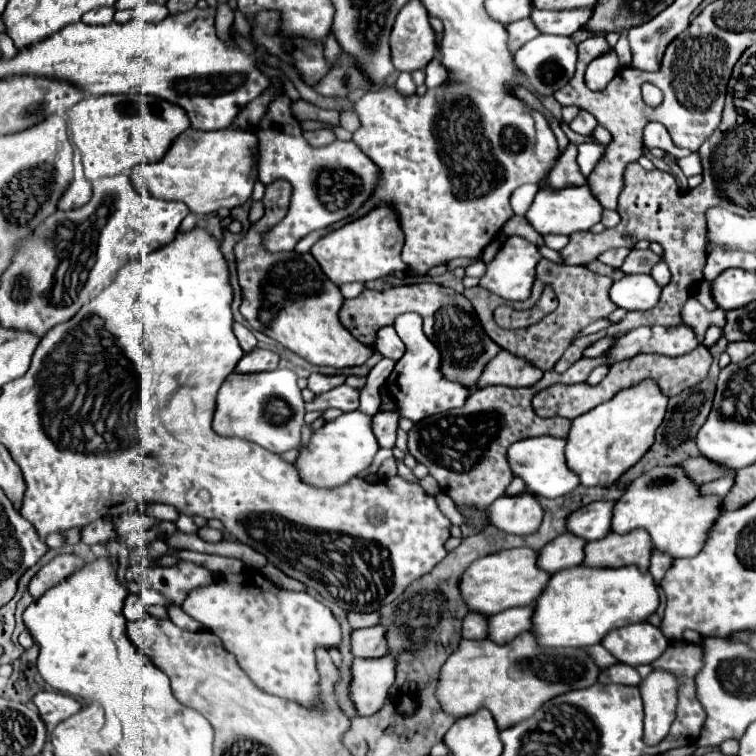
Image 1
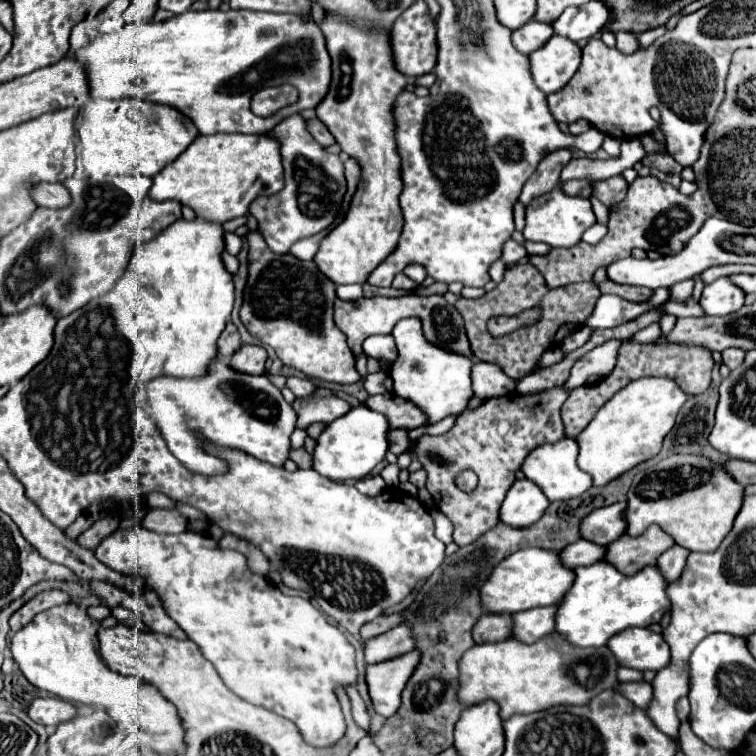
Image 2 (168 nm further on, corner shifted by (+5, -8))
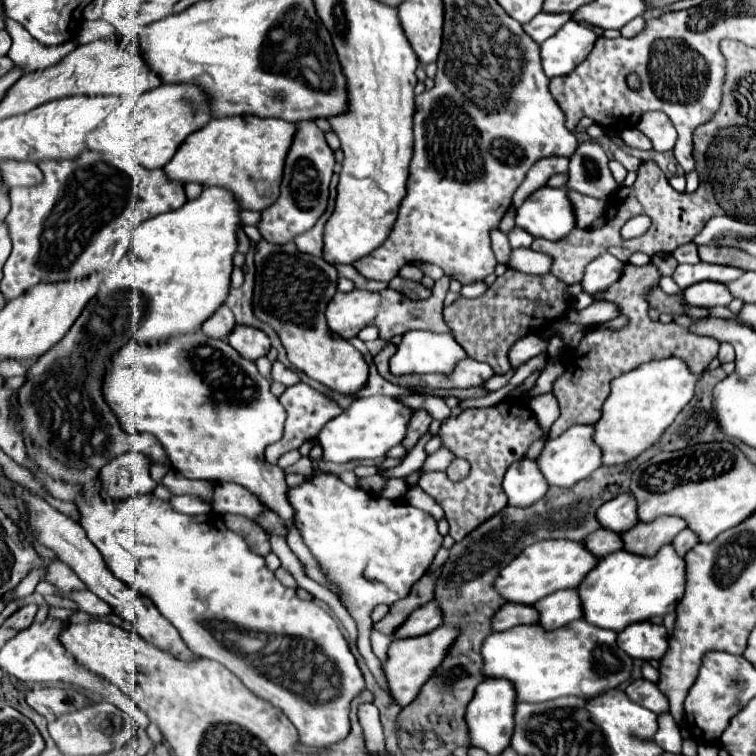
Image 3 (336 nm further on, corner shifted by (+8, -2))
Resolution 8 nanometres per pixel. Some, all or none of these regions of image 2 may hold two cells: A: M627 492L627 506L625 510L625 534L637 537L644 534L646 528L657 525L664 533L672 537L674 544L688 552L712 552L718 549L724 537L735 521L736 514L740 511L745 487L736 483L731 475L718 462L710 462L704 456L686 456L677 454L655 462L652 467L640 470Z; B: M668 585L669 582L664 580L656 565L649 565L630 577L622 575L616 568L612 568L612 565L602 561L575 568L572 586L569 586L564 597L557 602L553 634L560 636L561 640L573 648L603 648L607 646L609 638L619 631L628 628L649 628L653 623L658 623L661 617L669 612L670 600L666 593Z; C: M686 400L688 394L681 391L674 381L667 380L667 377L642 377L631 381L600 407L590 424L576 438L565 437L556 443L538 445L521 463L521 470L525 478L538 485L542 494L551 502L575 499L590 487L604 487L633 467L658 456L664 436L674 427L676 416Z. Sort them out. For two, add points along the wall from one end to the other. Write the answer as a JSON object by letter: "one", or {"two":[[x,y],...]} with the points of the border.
{"A":"one","B":"one","C":{"two":[[575,438],[574,440],[578,448],[576,464],[589,476],[593,486]]}}

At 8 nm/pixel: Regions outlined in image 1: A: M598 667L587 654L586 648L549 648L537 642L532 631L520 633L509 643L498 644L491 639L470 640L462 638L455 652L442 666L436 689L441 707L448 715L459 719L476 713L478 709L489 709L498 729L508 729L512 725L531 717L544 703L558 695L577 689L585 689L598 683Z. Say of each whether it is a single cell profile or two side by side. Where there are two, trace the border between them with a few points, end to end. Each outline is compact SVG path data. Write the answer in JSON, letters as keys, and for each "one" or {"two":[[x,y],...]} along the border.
{"A":"one"}

